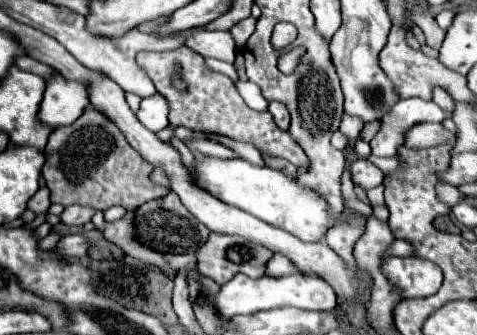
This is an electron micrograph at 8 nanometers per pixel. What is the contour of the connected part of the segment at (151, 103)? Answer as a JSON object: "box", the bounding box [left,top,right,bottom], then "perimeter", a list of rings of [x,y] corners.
{"box":[137,93,169,133],"perimeter":[[[159,93],[151,95],[151,97],[145,97],[141,101],[141,109],[137,113],[137,119],[153,133],[165,129],[169,125],[169,105],[167,105],[167,99]]]}

